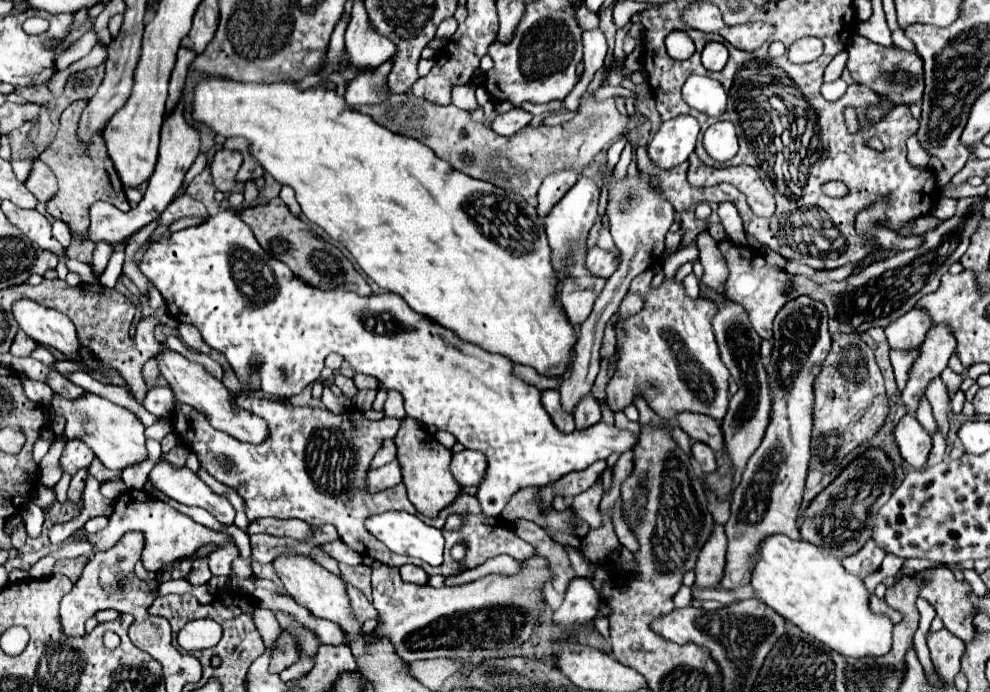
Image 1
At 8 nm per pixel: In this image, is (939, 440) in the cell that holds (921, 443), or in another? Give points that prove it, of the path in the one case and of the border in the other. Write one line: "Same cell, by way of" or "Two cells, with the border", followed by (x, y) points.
Two cells, with the border (925, 467), (933, 446), (932, 436)

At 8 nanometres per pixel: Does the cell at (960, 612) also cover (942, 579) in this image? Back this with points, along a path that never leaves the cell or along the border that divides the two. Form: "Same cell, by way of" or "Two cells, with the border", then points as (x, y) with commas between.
Same cell, by way of (952, 600)

